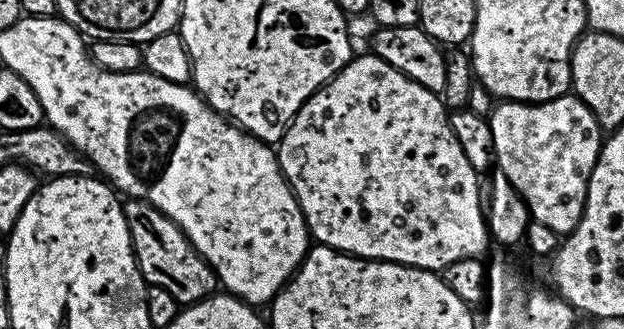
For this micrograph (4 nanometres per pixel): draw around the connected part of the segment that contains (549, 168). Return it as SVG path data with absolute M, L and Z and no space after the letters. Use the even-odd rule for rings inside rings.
M574 94L552 96L542 102L504 100L492 107L489 119L493 130L495 164L498 171L509 178L509 182L519 192L519 197L527 203L532 220L545 222L545 226L560 234L573 231L583 216L587 183L605 139L589 106L585 106L585 102L581 102Z

